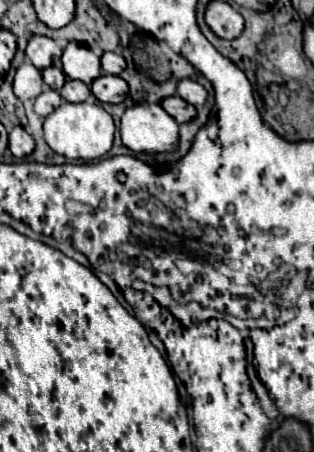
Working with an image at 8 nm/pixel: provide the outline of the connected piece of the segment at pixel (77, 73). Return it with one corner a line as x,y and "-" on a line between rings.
68,43
62,55
62,71
68,73
70,79
92,85
92,81
102,75
100,57
96,57
88,47
80,43

